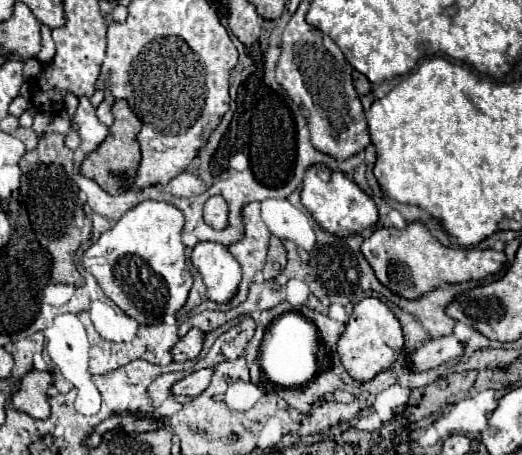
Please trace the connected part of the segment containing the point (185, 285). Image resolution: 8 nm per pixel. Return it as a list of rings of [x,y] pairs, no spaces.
[[[156,200],[140,202],[84,252],[82,264],[124,314],[142,326],[160,324],[166,314],[176,314],[186,304],[192,288],[182,228],[184,214],[172,204]]]

